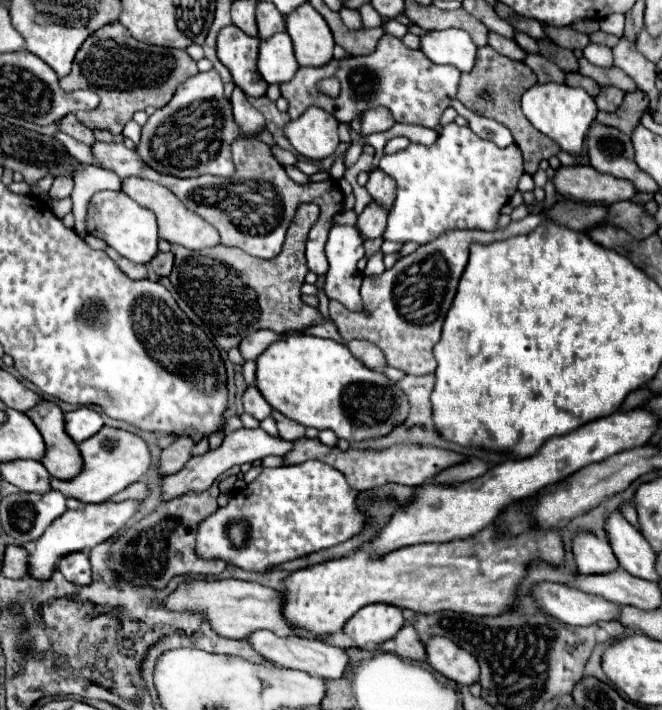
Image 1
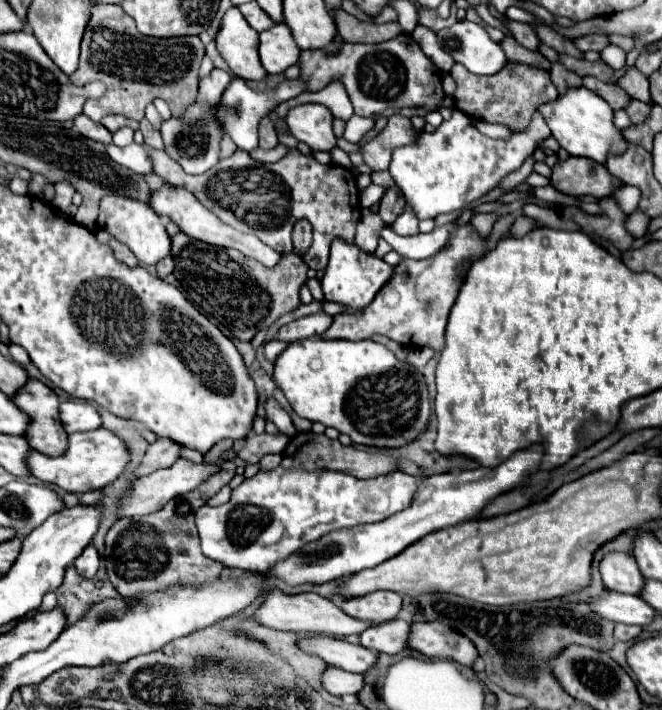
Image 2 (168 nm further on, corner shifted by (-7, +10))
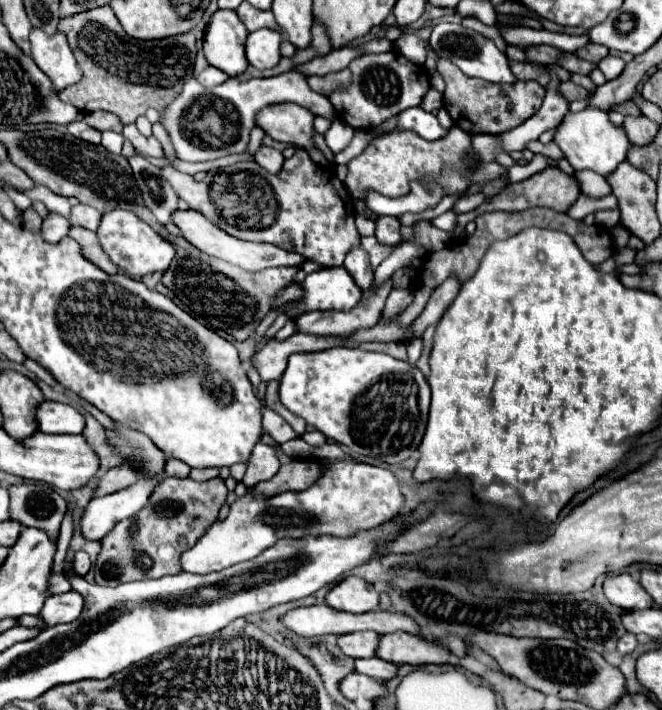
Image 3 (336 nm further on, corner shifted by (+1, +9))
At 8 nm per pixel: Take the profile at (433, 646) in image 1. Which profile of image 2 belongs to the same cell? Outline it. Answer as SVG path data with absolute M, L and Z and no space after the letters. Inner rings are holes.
M413 622L407 646L427 658L455 660L471 666L477 658L473 642L443 622Z

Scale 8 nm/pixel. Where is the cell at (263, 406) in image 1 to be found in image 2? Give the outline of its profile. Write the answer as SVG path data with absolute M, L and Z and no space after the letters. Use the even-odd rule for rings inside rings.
M269 398L267 400L267 406L265 406L265 412L267 412L267 418L279 428L279 432L281 434L285 434L285 436L295 436L295 426L293 426L293 422L291 422L291 416L273 400L273 398Z

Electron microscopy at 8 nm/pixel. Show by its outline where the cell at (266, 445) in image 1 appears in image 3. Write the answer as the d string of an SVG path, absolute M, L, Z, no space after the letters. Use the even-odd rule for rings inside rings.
M141 477L137 483L125 487L123 491L91 499L81 517L83 537L101 541L103 535L107 535L119 521L137 515L147 505L151 491L161 481L163 477Z

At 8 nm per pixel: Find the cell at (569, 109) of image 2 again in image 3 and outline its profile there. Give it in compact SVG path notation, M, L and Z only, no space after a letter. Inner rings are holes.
M585 107L583 111L577 113L567 111L567 117L561 119L561 123L555 127L553 141L559 145L565 159L571 163L575 171L591 169L603 177L609 175L621 161L627 159L629 149L629 139L625 131L621 127L615 127L603 109L595 107Z

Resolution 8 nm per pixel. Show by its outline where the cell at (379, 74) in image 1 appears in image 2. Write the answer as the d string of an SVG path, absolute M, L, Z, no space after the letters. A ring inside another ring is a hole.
M399 34L397 38L387 40L383 44L351 44L351 42L347 44L345 42L341 52L335 56L325 56L321 50L301 52L301 78L307 82L307 90L319 92L327 84L339 80L339 82L343 82L343 86L349 94L355 114L363 116L363 118L379 116L387 108L431 108L431 110L437 108L437 104L445 96L445 92L441 88L441 76L443 74L437 70L437 66L423 54L419 44L407 34Z

